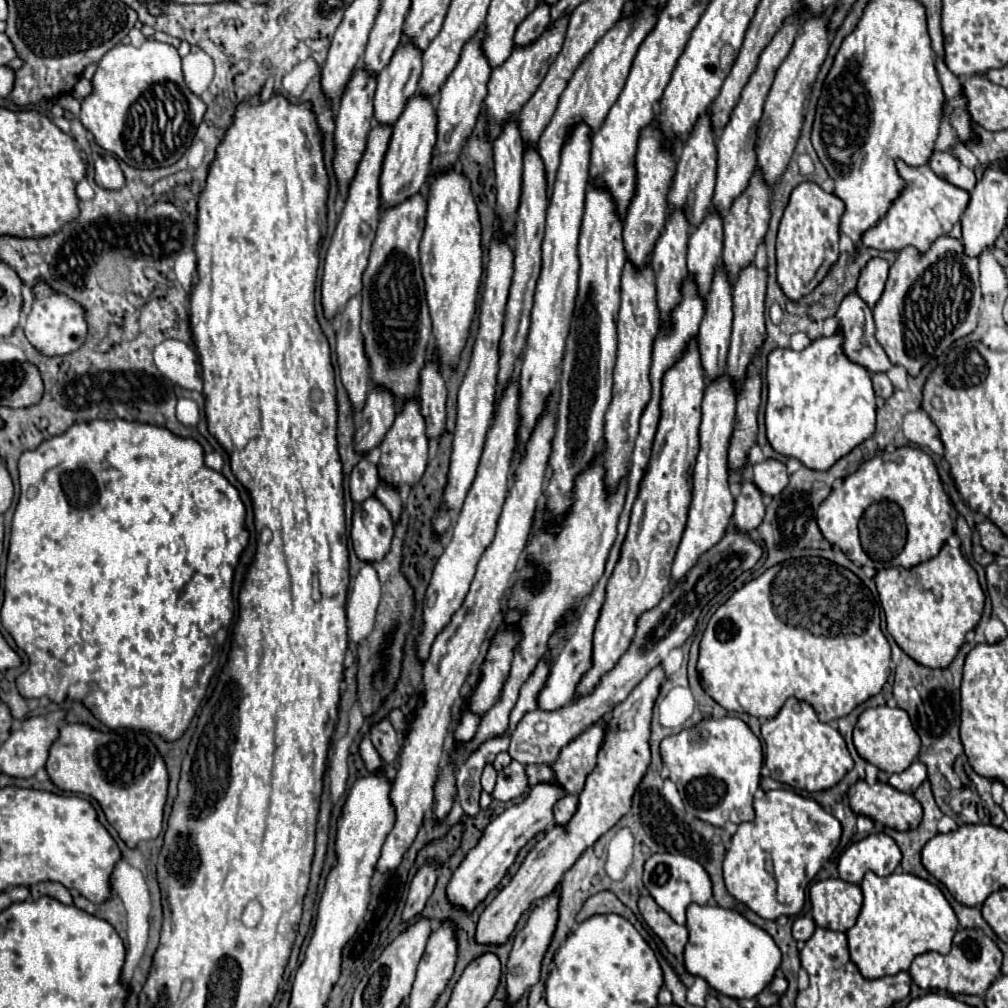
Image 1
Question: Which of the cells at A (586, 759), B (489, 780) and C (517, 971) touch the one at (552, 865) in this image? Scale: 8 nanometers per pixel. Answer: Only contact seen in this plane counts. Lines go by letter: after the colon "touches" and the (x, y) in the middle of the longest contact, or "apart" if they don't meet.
A: touches (595, 757)
B: apart
C: touches (546, 895)

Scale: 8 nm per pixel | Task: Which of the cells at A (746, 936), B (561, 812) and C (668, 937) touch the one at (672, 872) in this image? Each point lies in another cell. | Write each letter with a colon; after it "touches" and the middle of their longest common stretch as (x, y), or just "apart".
A: touches (692, 903)
B: apart
C: touches (663, 909)

